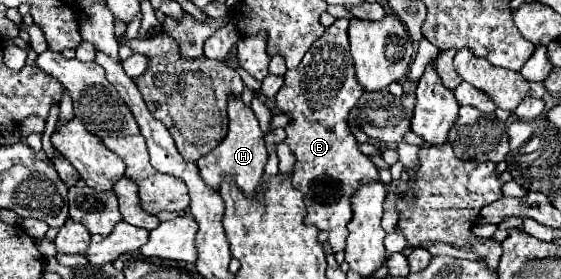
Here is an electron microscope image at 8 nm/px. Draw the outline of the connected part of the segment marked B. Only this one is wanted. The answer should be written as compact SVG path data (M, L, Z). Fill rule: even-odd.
M335 19L335 23L327 27L325 33L309 47L301 65L285 73L285 83L275 95L275 107L279 109L279 113L291 117L291 123L285 125L285 133L287 133L285 143L297 157L291 183L305 197L305 209L307 209L305 225L313 225L321 231L327 231L329 245L335 253L345 249L347 223L351 221L351 195L361 185L381 181L379 169L373 165L369 157L365 157L359 151L359 143L347 125L347 113L357 103L357 97L361 97L361 85L357 85L357 79L353 77L353 59L349 57L347 25L349 25L349 19Z

